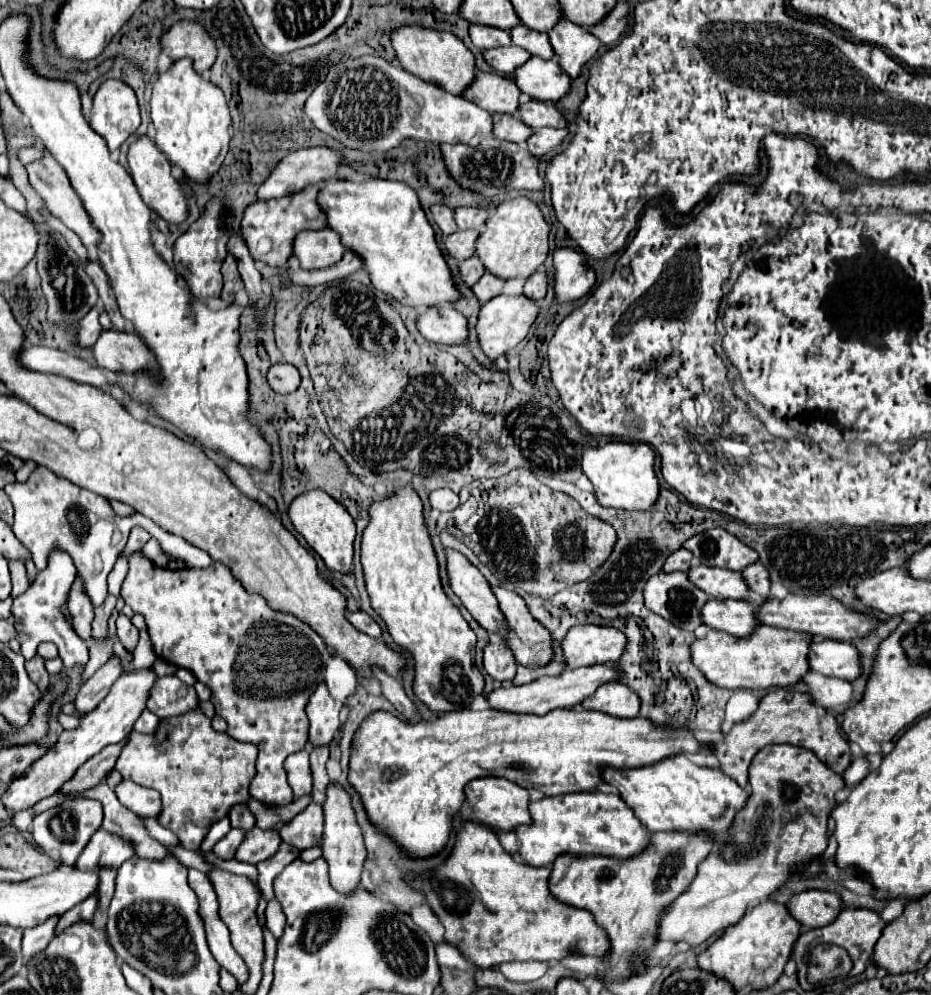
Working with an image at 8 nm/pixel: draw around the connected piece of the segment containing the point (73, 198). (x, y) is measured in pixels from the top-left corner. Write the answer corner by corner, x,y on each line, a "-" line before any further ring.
47,152
45,158
41,162
31,162
25,166
27,174
29,174
29,182
31,186
39,192
39,196
45,200
45,206
47,210
59,218
67,228
71,228
83,242
83,246
97,246
99,242
99,230
91,224
91,218
87,216
87,210
83,208
83,202
79,200
77,192
71,188
71,182
65,174
65,170
53,160
53,156

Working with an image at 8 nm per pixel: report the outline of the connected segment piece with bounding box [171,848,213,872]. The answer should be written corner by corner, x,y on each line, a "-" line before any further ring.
171,848
171,852
175,854
175,858
183,864
183,866
187,866
187,868
197,868
197,870
201,870
201,872
209,872
213,866
211,864
207,864
197,852
191,852
191,850
187,850
187,848

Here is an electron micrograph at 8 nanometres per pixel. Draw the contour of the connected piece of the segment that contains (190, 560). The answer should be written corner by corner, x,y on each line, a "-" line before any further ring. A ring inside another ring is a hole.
37,466
25,482
7,484
5,492
13,502
13,532
21,540
21,544
31,550
35,566
39,570
43,570
47,566
47,556
53,548
61,548
61,550
69,552
77,566
77,572
85,580
85,588
87,588
87,594
89,594
93,606
99,606
105,600
107,574
113,570
119,554
123,552
123,548
127,544
129,530
133,526
143,526
153,538
159,540
159,544
163,546
163,550
167,554
171,554
173,558
179,558
185,566
207,568
213,562
207,552
191,546
189,542
181,540
179,536
165,532
151,518
145,518
141,514
121,518
113,512
107,498
103,498
95,492
83,490
65,478
59,478
53,472
47,472
47,468
43,468
43,466

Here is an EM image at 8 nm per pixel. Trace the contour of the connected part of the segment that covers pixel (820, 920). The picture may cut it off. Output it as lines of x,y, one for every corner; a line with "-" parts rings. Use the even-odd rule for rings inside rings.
805,890
801,894
795,894
787,902
787,908
803,926
811,928
831,924
831,920
835,920
835,916
839,916
839,912
843,910
841,896
827,890

